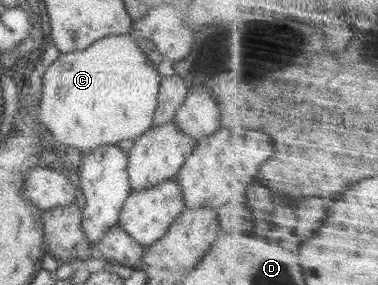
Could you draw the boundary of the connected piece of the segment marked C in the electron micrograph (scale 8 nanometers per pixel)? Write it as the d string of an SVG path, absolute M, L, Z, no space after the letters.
M130 34L105 36L85 49L61 53L43 75L38 120L57 143L77 147L82 154L121 140L137 139L153 127L159 87L164 78L156 66Z

